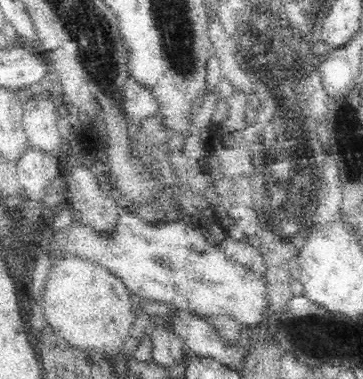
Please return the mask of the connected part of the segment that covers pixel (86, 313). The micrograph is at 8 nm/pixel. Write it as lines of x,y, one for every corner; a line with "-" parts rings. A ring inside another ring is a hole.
63,258
53,264
47,280
45,280
44,320
66,344
86,351
99,351
107,357
123,353
125,340
131,336
131,326
135,319
135,309
131,303
133,295
123,282
109,270
79,258

